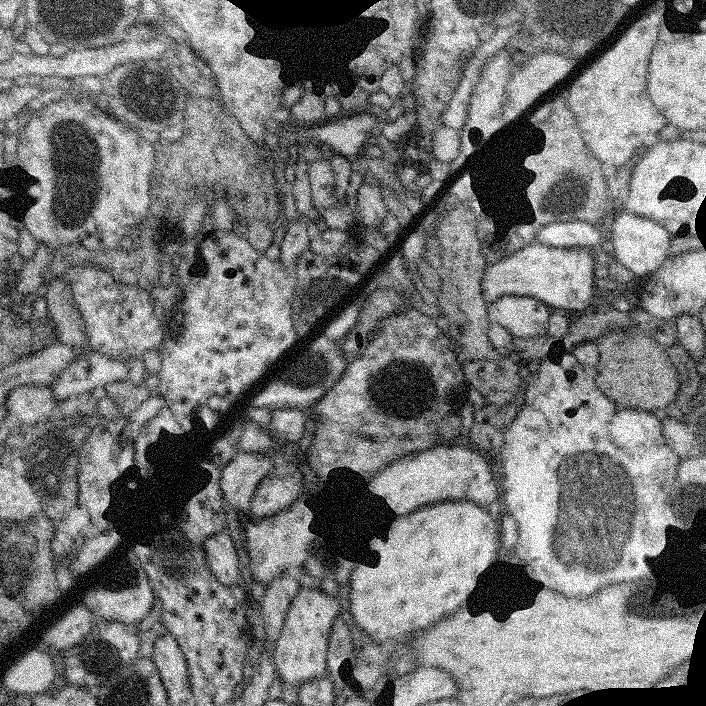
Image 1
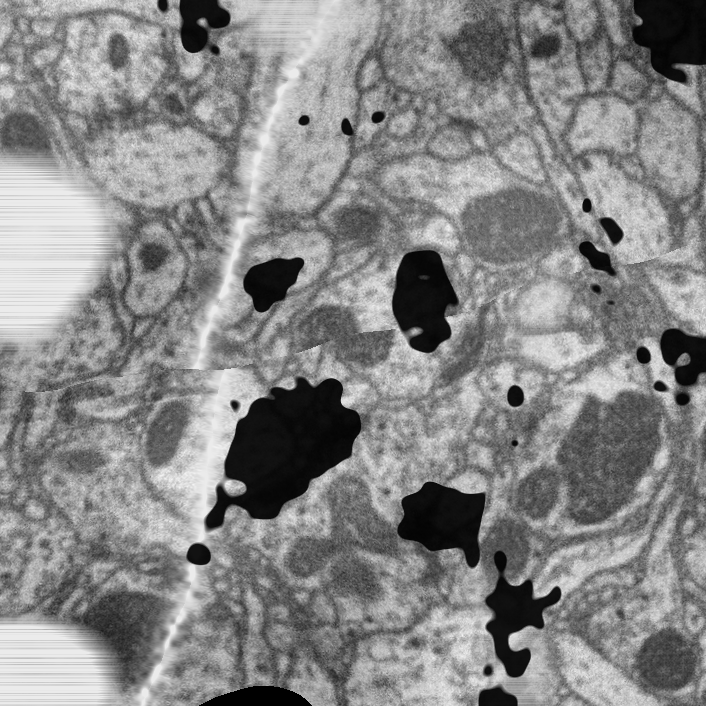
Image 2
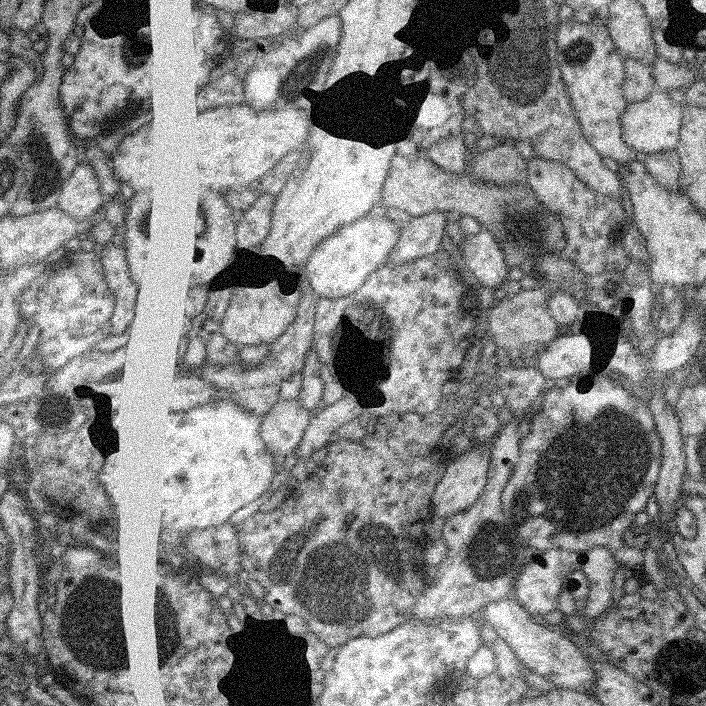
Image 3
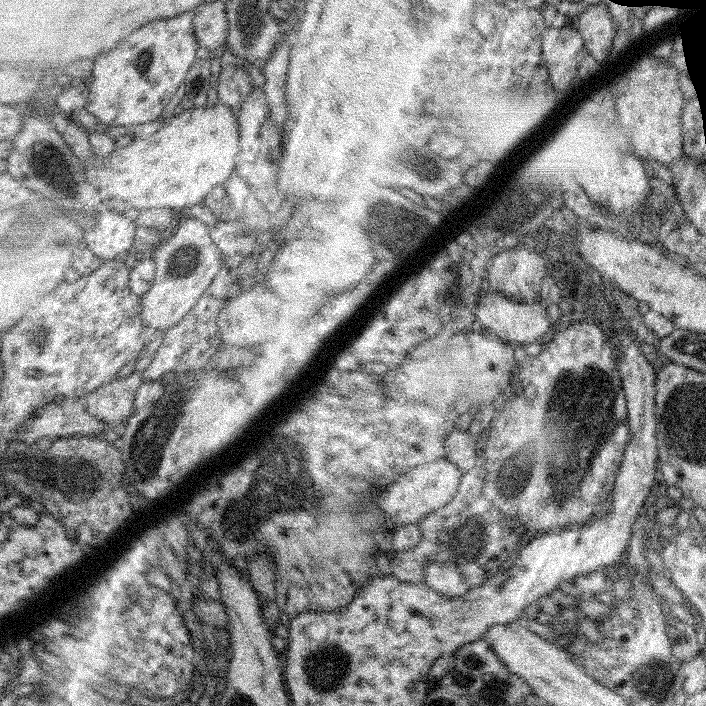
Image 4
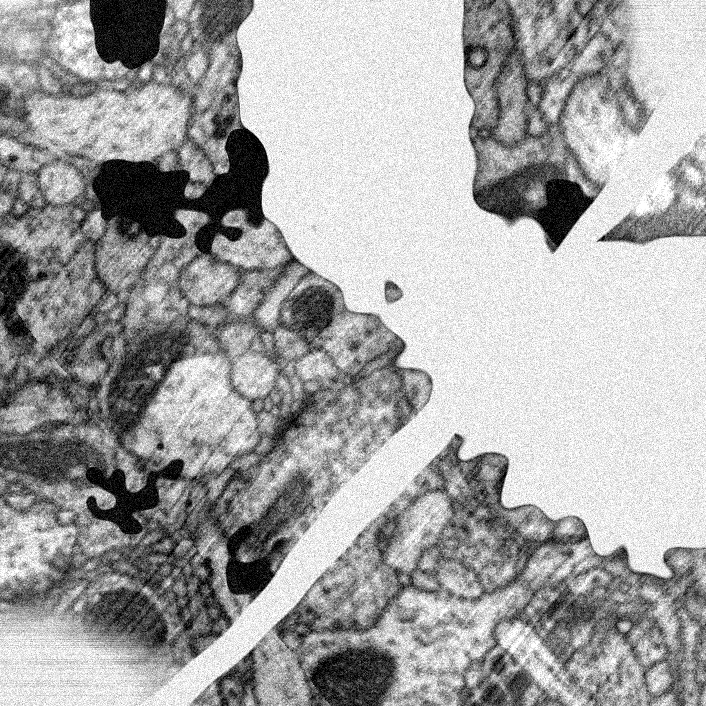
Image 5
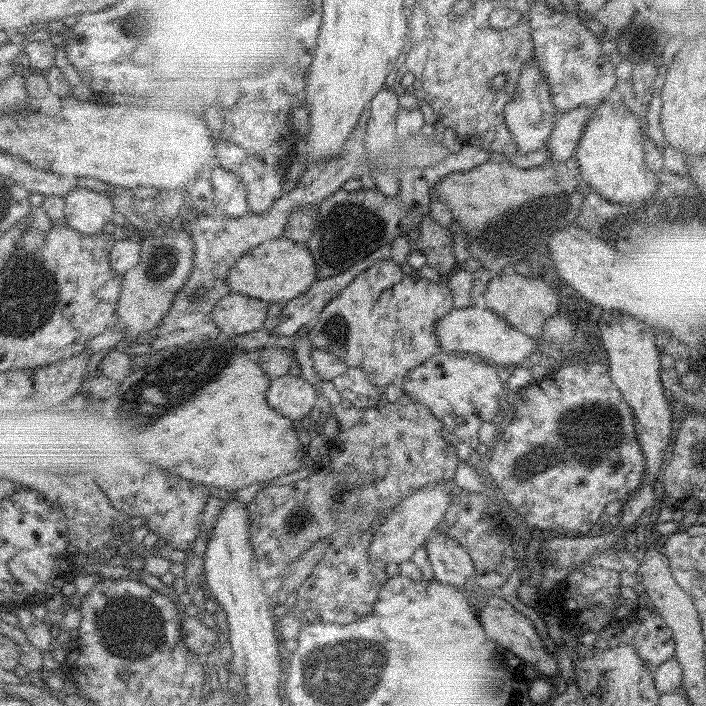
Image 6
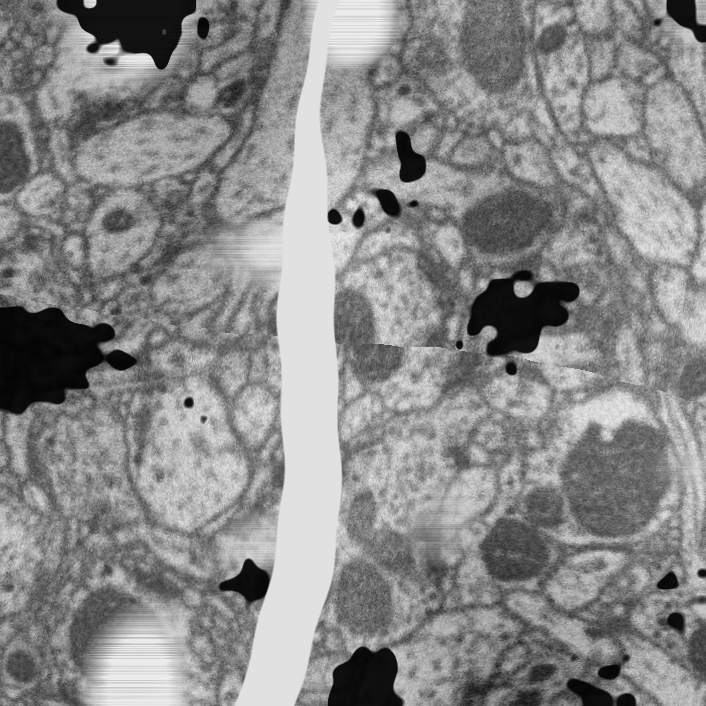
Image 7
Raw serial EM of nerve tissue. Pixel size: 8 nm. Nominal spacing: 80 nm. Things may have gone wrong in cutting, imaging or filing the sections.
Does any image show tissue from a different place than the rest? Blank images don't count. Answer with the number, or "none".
1

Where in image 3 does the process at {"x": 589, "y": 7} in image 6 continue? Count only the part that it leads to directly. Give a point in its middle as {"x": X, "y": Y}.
{"x": 628, "y": 26}

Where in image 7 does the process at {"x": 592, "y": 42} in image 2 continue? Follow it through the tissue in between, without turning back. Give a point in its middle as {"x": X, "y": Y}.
{"x": 602, "y": 52}

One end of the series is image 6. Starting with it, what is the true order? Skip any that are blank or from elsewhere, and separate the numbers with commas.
6, 5, 4, 2, 7, 3

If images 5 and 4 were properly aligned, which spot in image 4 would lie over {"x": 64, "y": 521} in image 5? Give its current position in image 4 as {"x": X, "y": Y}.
{"x": 70, "y": 538}

